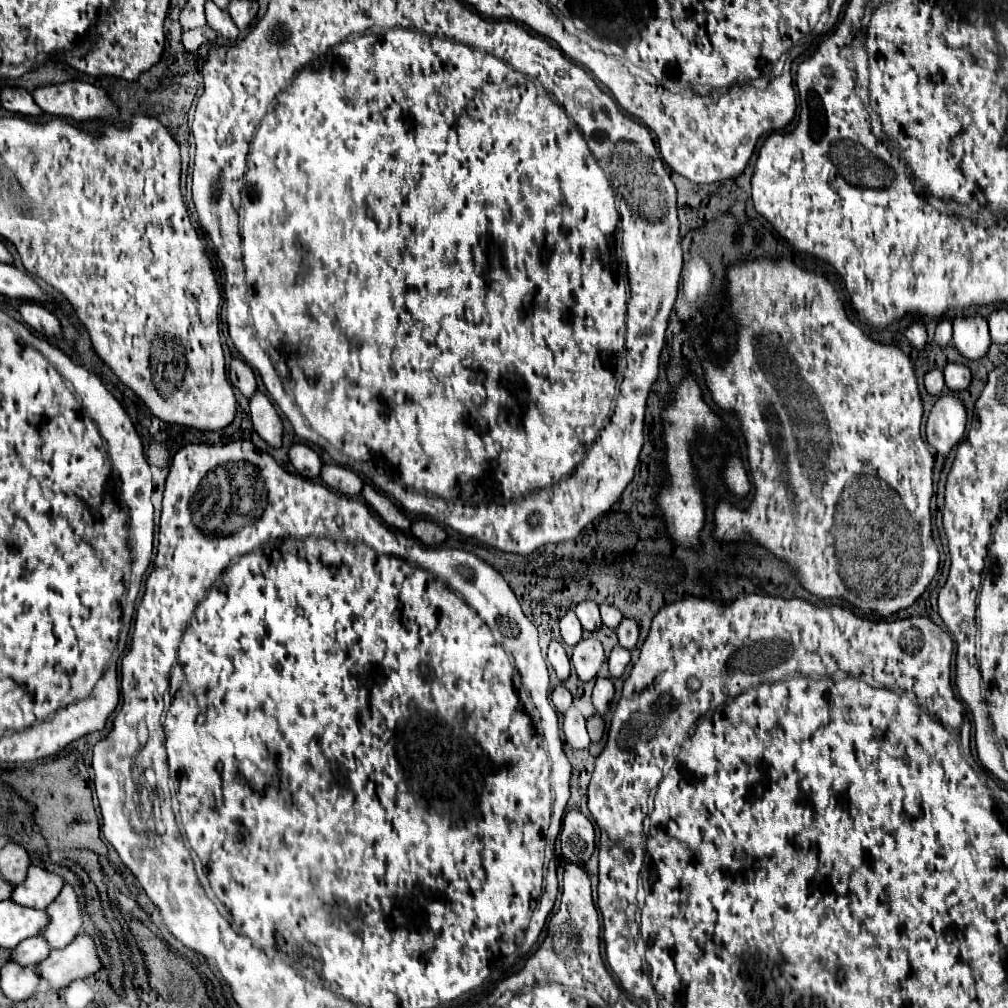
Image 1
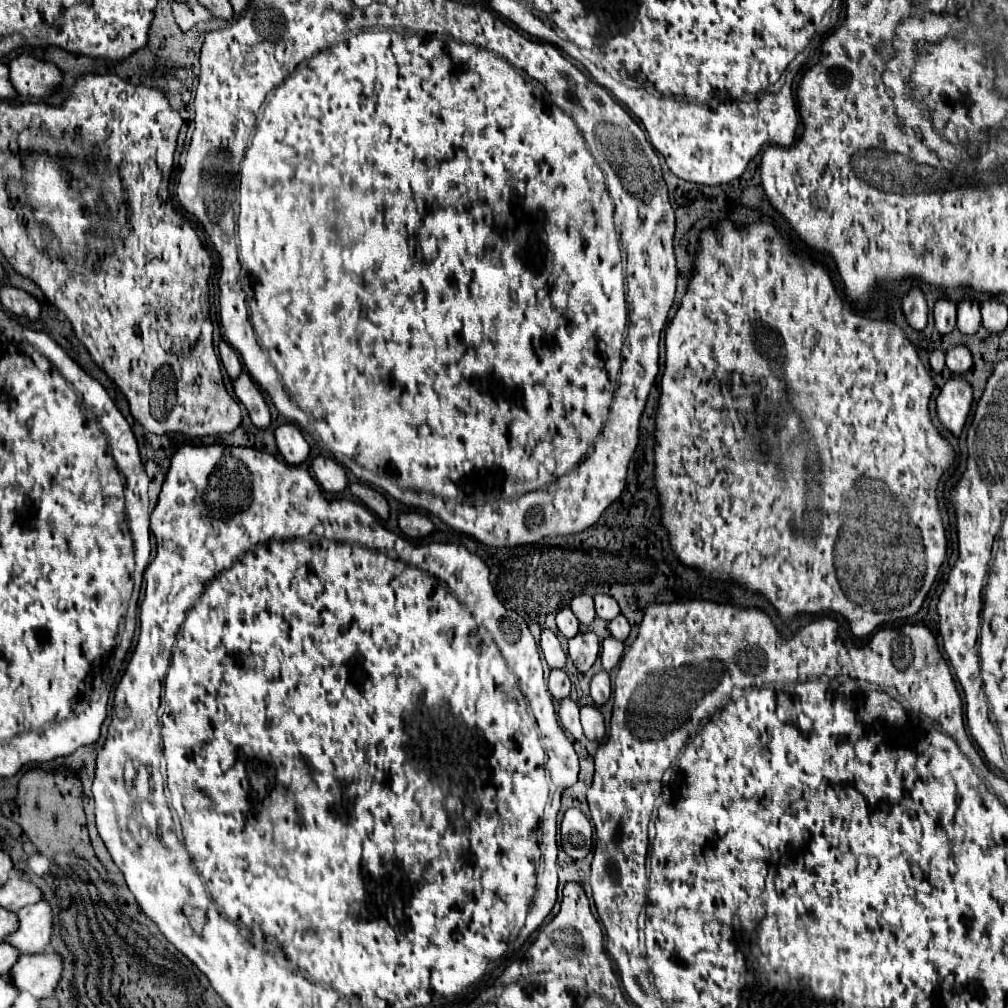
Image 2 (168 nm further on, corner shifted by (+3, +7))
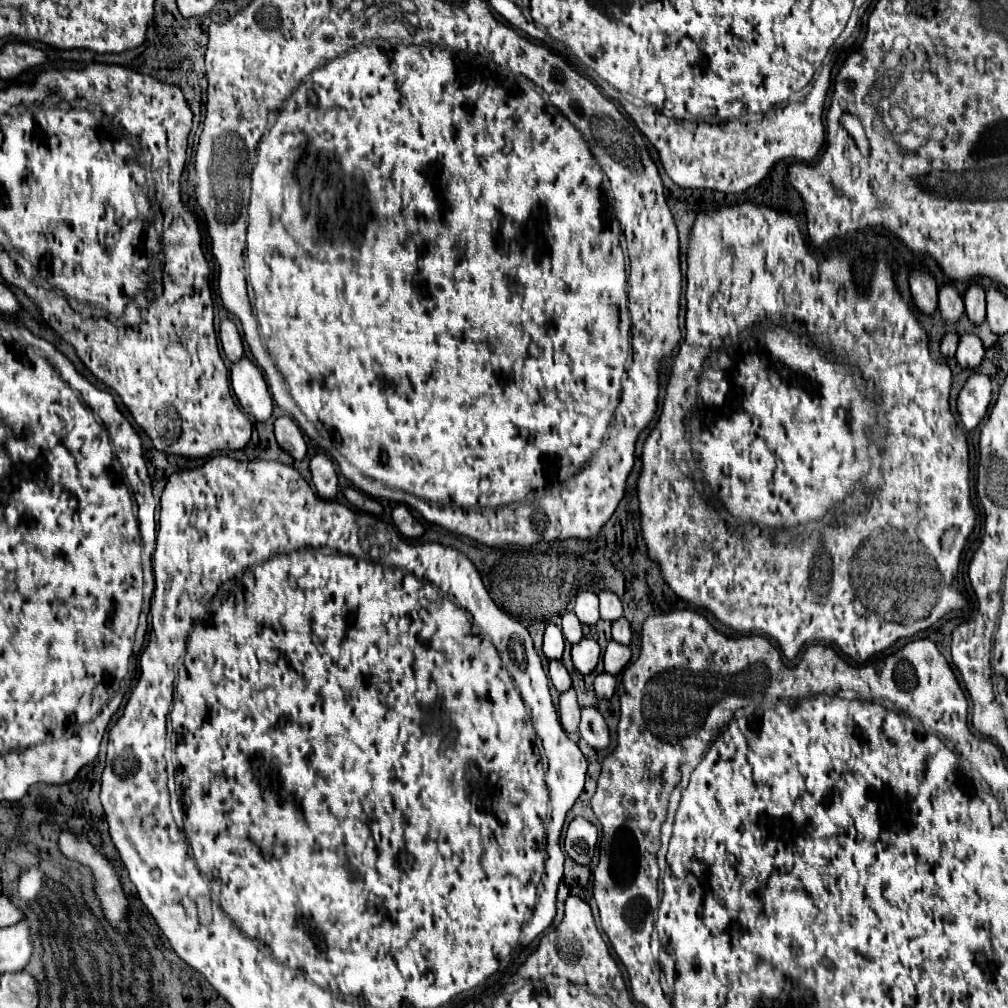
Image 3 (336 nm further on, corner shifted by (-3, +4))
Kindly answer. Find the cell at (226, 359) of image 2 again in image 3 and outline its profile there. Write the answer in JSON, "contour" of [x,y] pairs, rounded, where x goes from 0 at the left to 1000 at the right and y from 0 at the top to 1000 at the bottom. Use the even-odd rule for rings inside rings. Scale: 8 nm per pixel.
{"contour":[[[220,316],[220,320],[218,320],[218,338],[220,338],[220,346],[222,346],[224,354],[230,360],[234,360],[242,352],[238,330],[228,316]]]}

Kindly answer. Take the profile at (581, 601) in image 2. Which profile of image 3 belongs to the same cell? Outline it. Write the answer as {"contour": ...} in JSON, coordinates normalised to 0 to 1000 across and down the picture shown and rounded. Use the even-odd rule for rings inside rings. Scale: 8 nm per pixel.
{"contour":[[[577,586],[571,592],[571,604],[569,604],[571,612],[575,614],[575,618],[579,620],[591,620],[595,610],[593,610],[593,592],[587,586]]]}

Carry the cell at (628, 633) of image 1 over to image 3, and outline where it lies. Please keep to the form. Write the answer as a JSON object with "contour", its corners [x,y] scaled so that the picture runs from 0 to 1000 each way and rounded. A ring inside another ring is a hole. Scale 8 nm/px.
{"contour":[[[619,612],[607,618],[607,634],[613,636],[613,638],[619,638],[619,640],[625,638],[627,626],[625,626],[625,620],[623,620],[623,616]]]}

